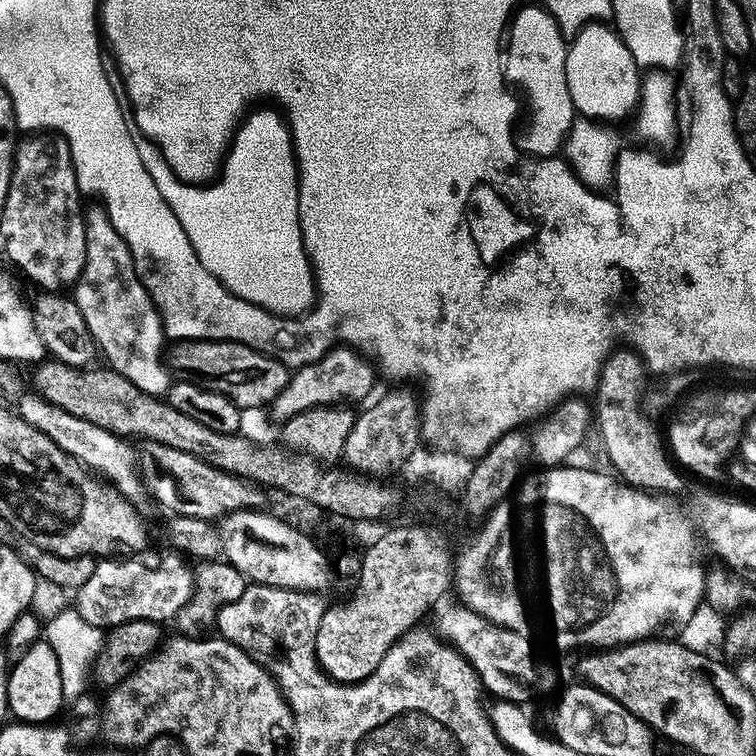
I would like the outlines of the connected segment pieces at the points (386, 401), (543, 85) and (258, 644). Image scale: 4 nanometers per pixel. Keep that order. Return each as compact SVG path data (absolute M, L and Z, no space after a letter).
M396 386L393 392L378 397L364 413L357 415L342 455L343 463L351 471L369 478L388 478L384 476L401 471L407 456L421 443L422 412L417 397L415 400L404 388L407 387Z
M538 4L519 7L508 28L502 60L505 81L521 88L528 106L528 120L521 136L519 133L518 146L527 155L553 157L561 149L572 121L576 118L566 83L567 37L562 35L557 20Z
M250 584L245 587L243 594L241 594L237 599L229 600L219 607L219 610L217 611L216 627L218 626L220 630L219 635L223 639L228 640L230 643L238 646L244 652L247 650L247 648L252 648L252 652L258 652L255 660L259 663L260 661L264 660L264 650L266 650L266 654L268 654L268 656L272 656L272 652L276 650L276 642L282 642L282 644L285 644L287 647L301 647L303 646L306 638L310 638L311 640L315 641L317 636L318 621L328 606L327 600L325 601L321 596L322 594L318 593L317 591L295 588L266 587L264 584Z

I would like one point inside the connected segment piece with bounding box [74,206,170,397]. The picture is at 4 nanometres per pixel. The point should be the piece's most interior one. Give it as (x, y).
(118, 312)

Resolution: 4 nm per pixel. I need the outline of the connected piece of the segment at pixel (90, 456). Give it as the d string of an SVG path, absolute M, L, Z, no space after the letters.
M30 392L22 395L16 406L17 415L29 422L35 429L50 437L64 452L70 454L85 467L96 471L106 480L110 481L128 499L137 499L137 495L143 493L143 481L135 465L135 453L132 446L125 439L114 433L95 426L88 419L80 419L66 413L61 407L54 406L39 393Z

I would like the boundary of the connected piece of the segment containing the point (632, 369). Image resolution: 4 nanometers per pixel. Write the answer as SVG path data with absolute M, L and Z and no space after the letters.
M617 350L608 357L600 371L600 381L594 393L594 414L600 418L600 432L604 438L604 450L613 464L615 475L625 484L635 488L674 494L680 486L677 465L666 447L665 437L660 437L657 422L645 411L644 361L631 350Z

